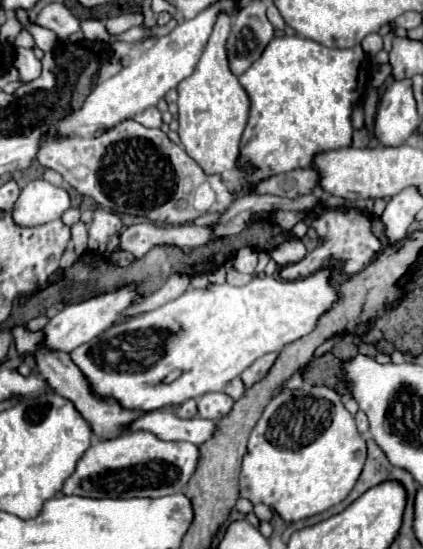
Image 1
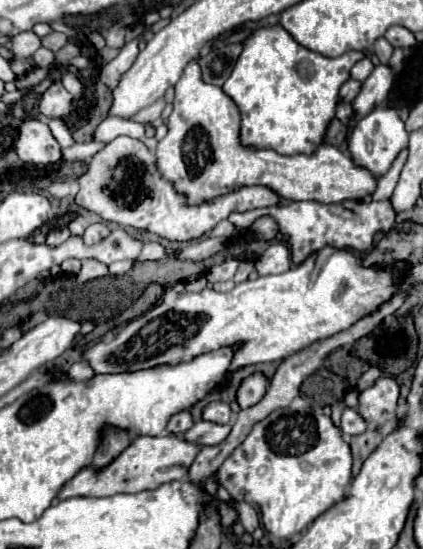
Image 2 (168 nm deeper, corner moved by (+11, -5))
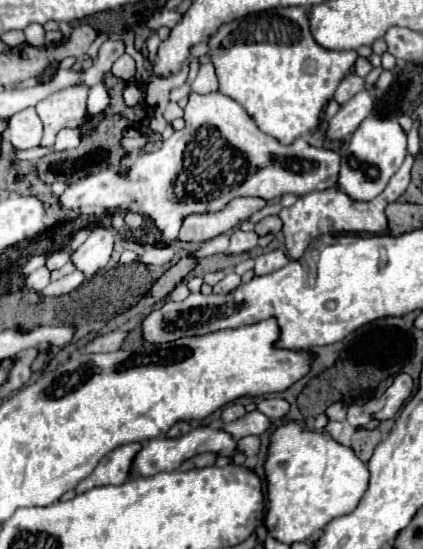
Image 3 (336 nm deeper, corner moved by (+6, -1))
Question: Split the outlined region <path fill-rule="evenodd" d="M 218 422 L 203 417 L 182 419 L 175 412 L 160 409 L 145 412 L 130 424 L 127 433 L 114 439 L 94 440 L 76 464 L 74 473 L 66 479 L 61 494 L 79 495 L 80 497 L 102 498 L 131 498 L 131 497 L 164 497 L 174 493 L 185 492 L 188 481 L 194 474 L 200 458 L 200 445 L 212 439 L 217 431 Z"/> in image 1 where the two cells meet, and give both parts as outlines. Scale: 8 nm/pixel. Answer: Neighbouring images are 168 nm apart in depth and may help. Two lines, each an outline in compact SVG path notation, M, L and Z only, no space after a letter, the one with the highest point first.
M160 409L145 412L143 417L130 424L129 431L150 431L162 440L187 441L200 446L212 439L217 428L217 421L199 416L182 419L175 412Z
M129 431L114 439L94 440L76 464L74 473L66 479L61 494L79 495L80 497L131 498L164 497L185 492L188 481L194 474L200 458L200 448L187 441L168 441L158 438L150 431Z

